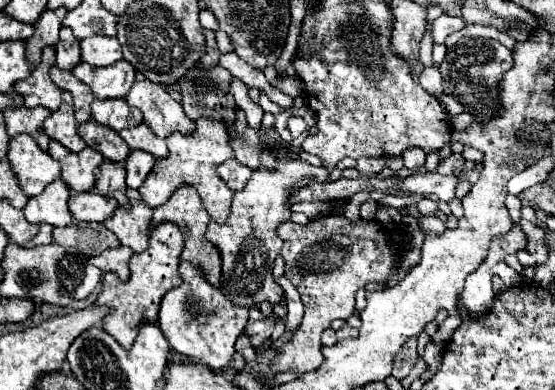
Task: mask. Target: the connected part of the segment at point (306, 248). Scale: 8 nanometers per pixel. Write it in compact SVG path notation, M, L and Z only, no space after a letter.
M322 215L306 225L286 221L278 227L284 241L280 255L286 259L286 277L298 289L304 303L304 319L292 339L280 347L272 359L270 371L308 373L324 361L320 353L320 335L334 319L348 319L354 313L354 295L368 283L384 283L400 263L400 255L392 251L390 233L376 221L350 223L346 217Z

